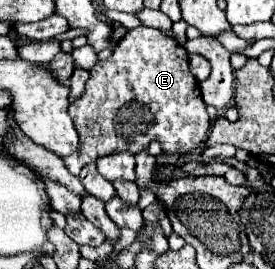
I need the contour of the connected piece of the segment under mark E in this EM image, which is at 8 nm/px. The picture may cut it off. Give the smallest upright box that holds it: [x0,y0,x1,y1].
[63,26,211,176]

